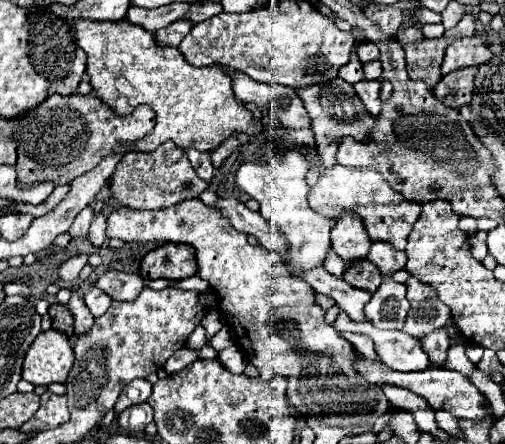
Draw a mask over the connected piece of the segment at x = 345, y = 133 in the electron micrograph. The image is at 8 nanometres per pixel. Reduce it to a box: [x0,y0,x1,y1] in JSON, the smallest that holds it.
[298,77,376,169]

